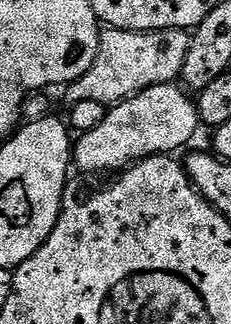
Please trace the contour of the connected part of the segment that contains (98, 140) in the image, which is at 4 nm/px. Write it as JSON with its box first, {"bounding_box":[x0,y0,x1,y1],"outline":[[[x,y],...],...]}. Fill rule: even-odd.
{"bounding_box":[71,83,199,175],"outline":[[[160,83],[154,87],[143,89],[137,95],[112,104],[106,110],[99,125],[84,132],[81,139],[72,144],[71,159],[81,171],[90,171],[93,175],[101,175],[104,171],[120,172],[122,169],[137,163],[141,159],[149,159],[153,155],[169,155],[177,153],[180,147],[188,148],[193,134],[199,128],[197,105],[180,86]]]}

